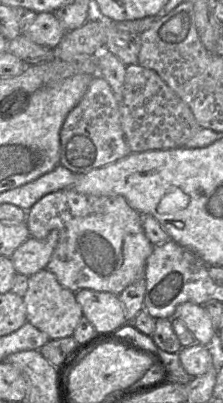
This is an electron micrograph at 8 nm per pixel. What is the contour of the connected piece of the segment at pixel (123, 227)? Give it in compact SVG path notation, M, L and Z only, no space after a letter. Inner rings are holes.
M71 188L58 190L43 196L27 211L26 224L30 235L38 240L45 240L52 230L58 230L58 244L46 269L56 276L62 286L74 293L91 289L120 295L133 282L145 279L147 259L155 245L145 234L141 214L121 195L95 196L81 194Z

